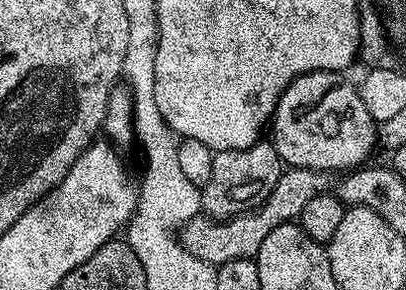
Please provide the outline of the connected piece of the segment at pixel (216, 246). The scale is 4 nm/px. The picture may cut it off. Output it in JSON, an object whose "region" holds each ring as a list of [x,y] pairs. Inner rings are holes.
{"region":[[[287,168],[280,175],[276,187],[266,197],[257,209],[249,213],[238,213],[234,217],[215,219],[205,215],[193,217],[180,230],[180,240],[186,250],[196,259],[204,259],[204,263],[215,267],[228,263],[232,259],[254,259],[260,251],[260,243],[268,239],[268,234],[276,227],[289,225],[295,219],[301,218],[304,206],[314,196],[327,192],[331,188],[331,174],[320,169]]]}

